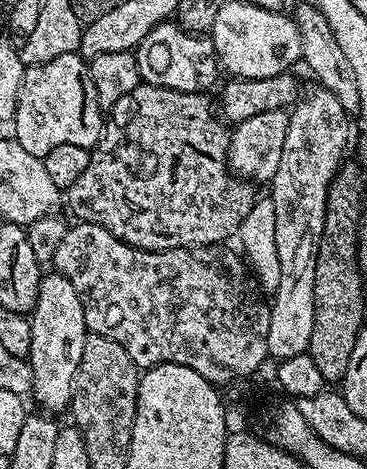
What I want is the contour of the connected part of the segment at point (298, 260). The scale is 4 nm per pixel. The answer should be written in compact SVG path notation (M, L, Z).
M318 87L319 89L313 90L308 97L302 96L292 108L289 116L289 123L287 129L286 140L283 141L282 156L280 157L280 163L276 170L275 177L270 180L269 183L269 197L273 201L275 207L275 244L277 248L277 256L279 256L279 264L281 270L281 276L279 278L279 287L273 294L271 299L271 324L268 329L267 345L270 358L280 361L287 357L295 357L301 354L306 354L309 350L311 341L312 326L315 323L315 307L314 307L314 287L315 287L315 268L316 258L319 253L319 242L322 241L324 218L326 217L326 203L329 191L333 186L333 179L337 175L338 169L344 162L345 149L349 141L349 135L351 133L351 127L349 125L349 119L351 119L349 112L343 109L343 105L339 102L339 99L333 91L330 91L326 87Z

